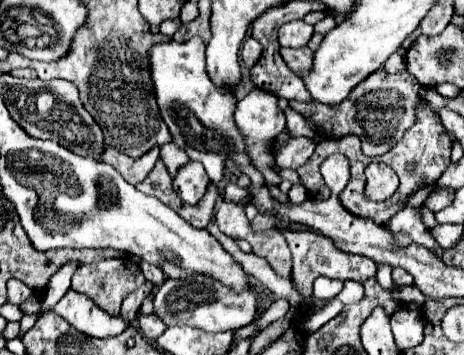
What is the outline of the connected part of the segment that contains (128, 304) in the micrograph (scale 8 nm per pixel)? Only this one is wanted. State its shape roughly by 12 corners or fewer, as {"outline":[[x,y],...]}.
{"outline":[[152,282],[130,292],[122,302],[122,318],[132,322],[142,300],[152,292]]}

